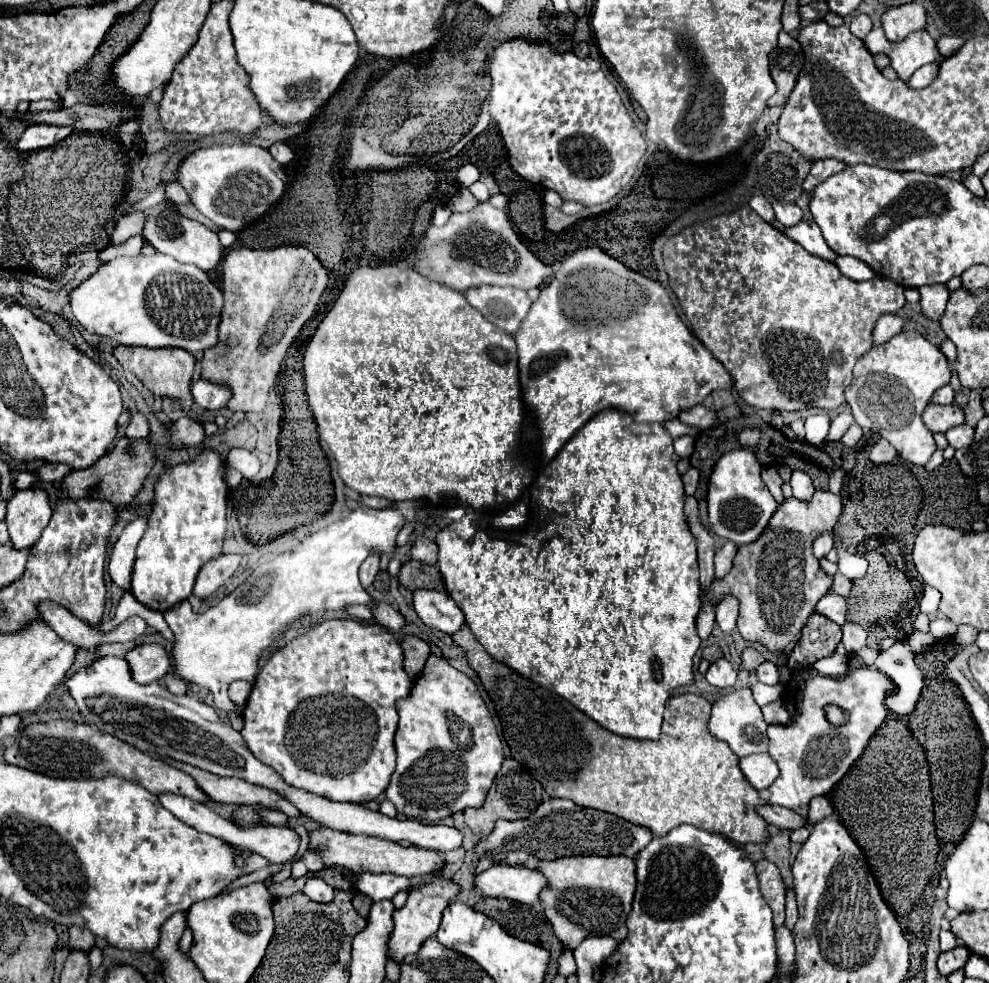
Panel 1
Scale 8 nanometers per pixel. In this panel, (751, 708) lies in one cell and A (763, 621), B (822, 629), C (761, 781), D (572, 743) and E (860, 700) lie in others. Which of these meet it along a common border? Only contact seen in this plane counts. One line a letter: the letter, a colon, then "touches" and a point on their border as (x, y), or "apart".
A: apart
B: apart
C: touches (753, 753)
D: touches (717, 737)
E: touches (767, 738)

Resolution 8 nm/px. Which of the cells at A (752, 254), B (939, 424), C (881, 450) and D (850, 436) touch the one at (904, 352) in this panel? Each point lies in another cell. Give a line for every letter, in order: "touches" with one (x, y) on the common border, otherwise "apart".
A: touches (852, 376)
B: touches (924, 423)
C: touches (891, 444)
D: touches (860, 427)

